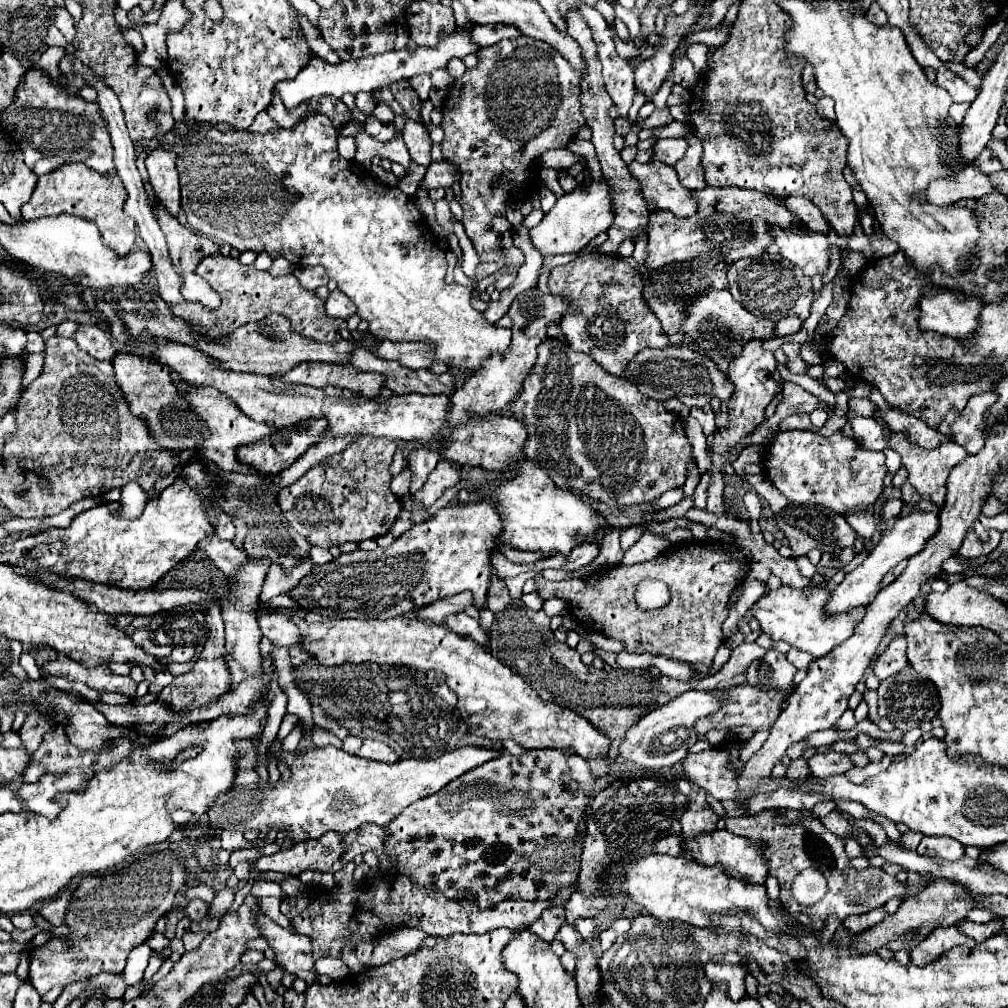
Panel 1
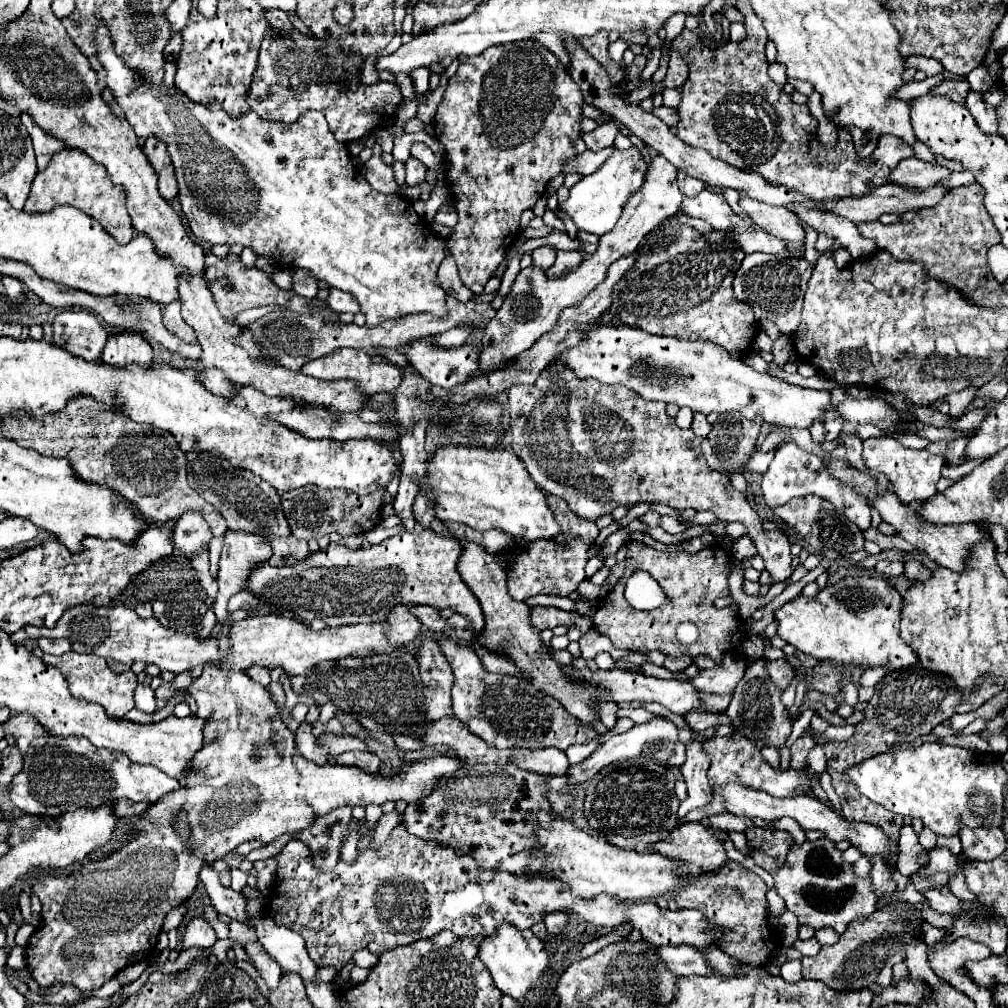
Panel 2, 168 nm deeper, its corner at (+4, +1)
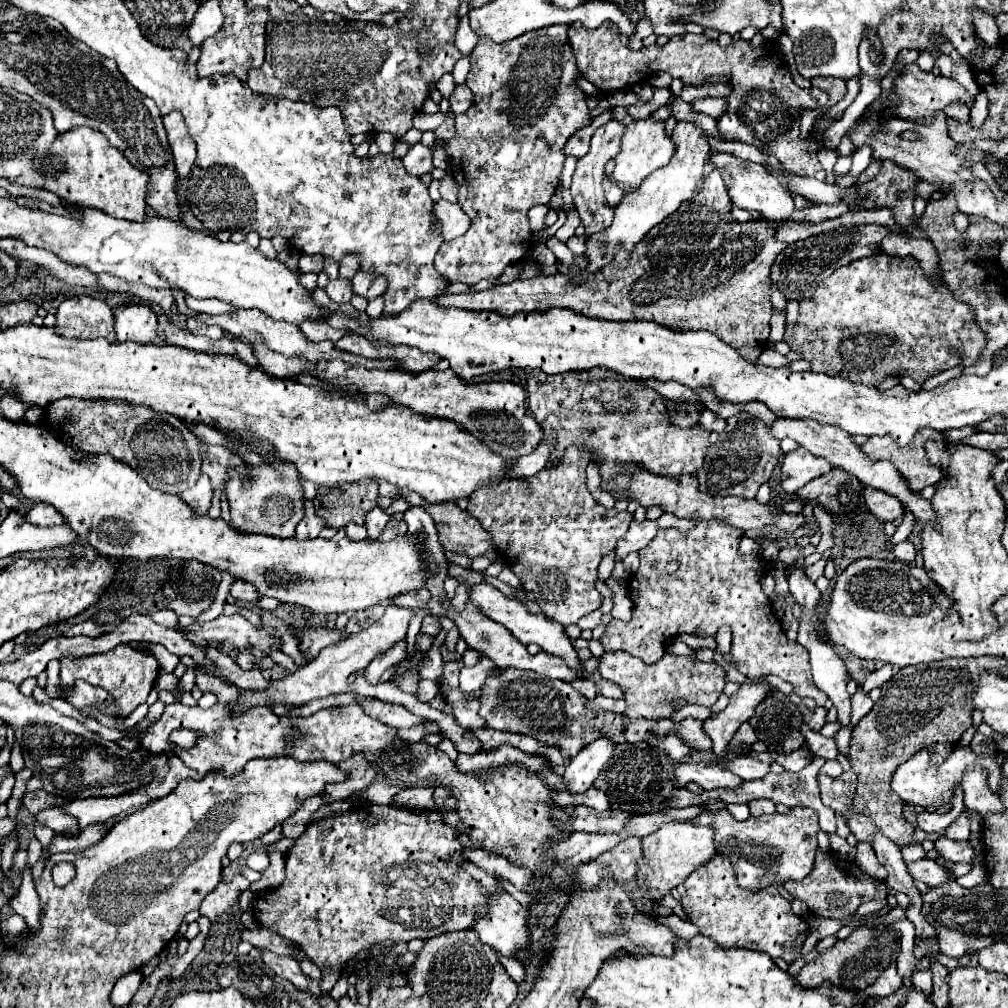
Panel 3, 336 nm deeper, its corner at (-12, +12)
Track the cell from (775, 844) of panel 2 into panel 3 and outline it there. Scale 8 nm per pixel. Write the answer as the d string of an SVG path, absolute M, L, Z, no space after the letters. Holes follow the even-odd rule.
M790 808L788 814L770 814L770 816L750 816L744 822L732 818L732 814L722 810L706 810L700 816L692 818L696 826L714 826L716 850L730 858L740 888L760 892L768 886L782 886L788 880L802 880L812 872L814 856L818 850L818 816L812 808Z

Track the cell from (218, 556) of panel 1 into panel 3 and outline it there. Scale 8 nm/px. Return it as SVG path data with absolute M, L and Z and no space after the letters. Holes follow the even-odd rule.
M202 474L198 478L198 482L184 490L180 494L180 498L196 512L196 514L206 514L210 508L210 500L212 500L212 486L210 486L210 478L206 474Z

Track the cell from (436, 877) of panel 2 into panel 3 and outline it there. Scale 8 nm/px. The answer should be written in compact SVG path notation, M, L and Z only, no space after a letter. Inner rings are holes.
M362 804L358 808L352 808L350 814L338 814L338 816L330 816L326 820L320 820L320 822L312 822L306 828L306 832L294 842L294 846L286 852L286 878L284 878L284 882L274 890L260 892L254 898L252 914L254 914L254 920L258 920L258 924L262 928L268 928L268 930L276 932L278 936L296 944L300 950L306 952L306 956L322 972L330 974L330 976L324 976L322 982L320 982L322 994L328 994L334 988L334 984L338 982L338 978L340 978L338 974L340 974L342 966L362 948L370 948L374 944L384 946L388 940L390 942L410 942L414 938L428 940L432 936L440 936L440 934L446 934L446 932L468 930L474 918L478 918L480 914L486 914L486 890L466 870L462 870L462 862L466 862L466 860L460 854L460 848L462 848L462 844L454 836L454 830L442 820L442 816L438 812L412 812L412 810L404 810L404 808L396 808L396 806Z

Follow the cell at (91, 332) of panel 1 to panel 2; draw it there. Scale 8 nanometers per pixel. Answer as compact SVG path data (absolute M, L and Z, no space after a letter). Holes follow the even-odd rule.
M84 309L62 311L54 319L54 343L86 361L100 359L108 332L95 315Z

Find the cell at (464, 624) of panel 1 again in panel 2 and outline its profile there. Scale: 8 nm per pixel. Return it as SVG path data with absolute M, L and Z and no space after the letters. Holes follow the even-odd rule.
M416 605L412 609L412 613L416 613L416 617L422 621L422 625L430 631L444 631L444 627L446 627L446 619L440 615L438 609L432 609L430 605Z

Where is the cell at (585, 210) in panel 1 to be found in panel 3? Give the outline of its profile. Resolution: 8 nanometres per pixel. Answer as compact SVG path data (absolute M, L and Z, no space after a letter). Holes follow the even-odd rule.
M652 114L642 120L632 120L632 124L626 126L624 138L622 138L622 148L616 154L616 168L612 172L612 180L620 184L624 192L630 192L632 188L640 186L640 182L652 174L654 170L666 166L674 154L672 138L666 134L666 122L656 120Z

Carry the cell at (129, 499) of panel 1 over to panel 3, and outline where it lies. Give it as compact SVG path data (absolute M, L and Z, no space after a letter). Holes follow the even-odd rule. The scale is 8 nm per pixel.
M44 502L34 506L26 514L26 520L30 524L36 524L36 526L58 526L58 524L64 524L64 518L60 518L60 514L56 514L56 510L52 510L52 506L44 506Z

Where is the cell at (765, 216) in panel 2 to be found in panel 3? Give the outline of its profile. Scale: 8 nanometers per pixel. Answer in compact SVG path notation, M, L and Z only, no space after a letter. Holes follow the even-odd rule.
M724 152L712 154L710 156L710 162L712 162L712 166L722 168L722 170L726 170L732 176L732 184L728 184L728 196L734 202L734 206L746 208L746 210L758 210L762 214L762 218L768 218L768 220L784 220L784 218L790 218L792 212L796 210L792 198L778 184L778 180L768 174L768 170L762 164L746 162L746 160L736 158L734 154L724 154ZM744 164L748 166L748 170L744 170Z

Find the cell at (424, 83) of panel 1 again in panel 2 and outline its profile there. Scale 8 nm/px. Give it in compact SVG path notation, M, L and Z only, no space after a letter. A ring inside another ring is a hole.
M441 76L439 85L430 95L414 95L418 99L418 119L422 119L424 123L432 123L436 107L442 102L447 85L448 79Z

